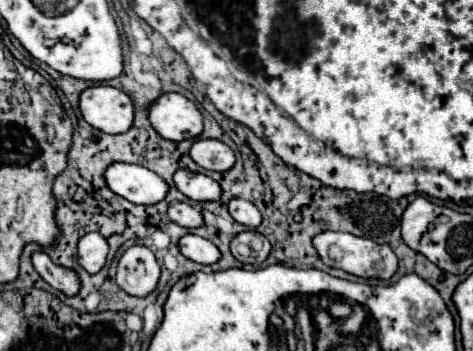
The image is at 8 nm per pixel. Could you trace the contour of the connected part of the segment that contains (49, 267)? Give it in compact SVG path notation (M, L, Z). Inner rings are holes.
M37 251L33 255L33 267L37 269L37 273L57 291L65 293L67 297L73 297L79 293L81 289L81 281L79 281L79 275L73 271L73 269L67 269L67 267L57 267L47 253L43 251Z

